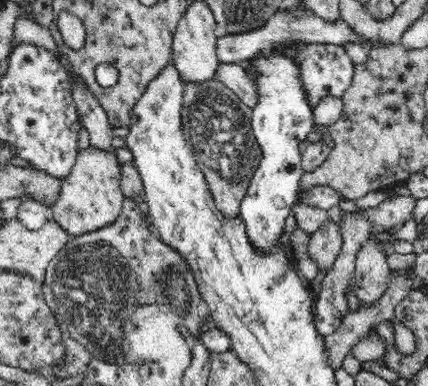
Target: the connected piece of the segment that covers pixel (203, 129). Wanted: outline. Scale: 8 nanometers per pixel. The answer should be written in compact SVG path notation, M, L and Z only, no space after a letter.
M216 78L200 84L185 84L183 134L192 148L192 156L204 173L215 205L226 219L239 216L242 199L247 195L251 178L261 161L262 149L251 127L252 115L253 110Z

